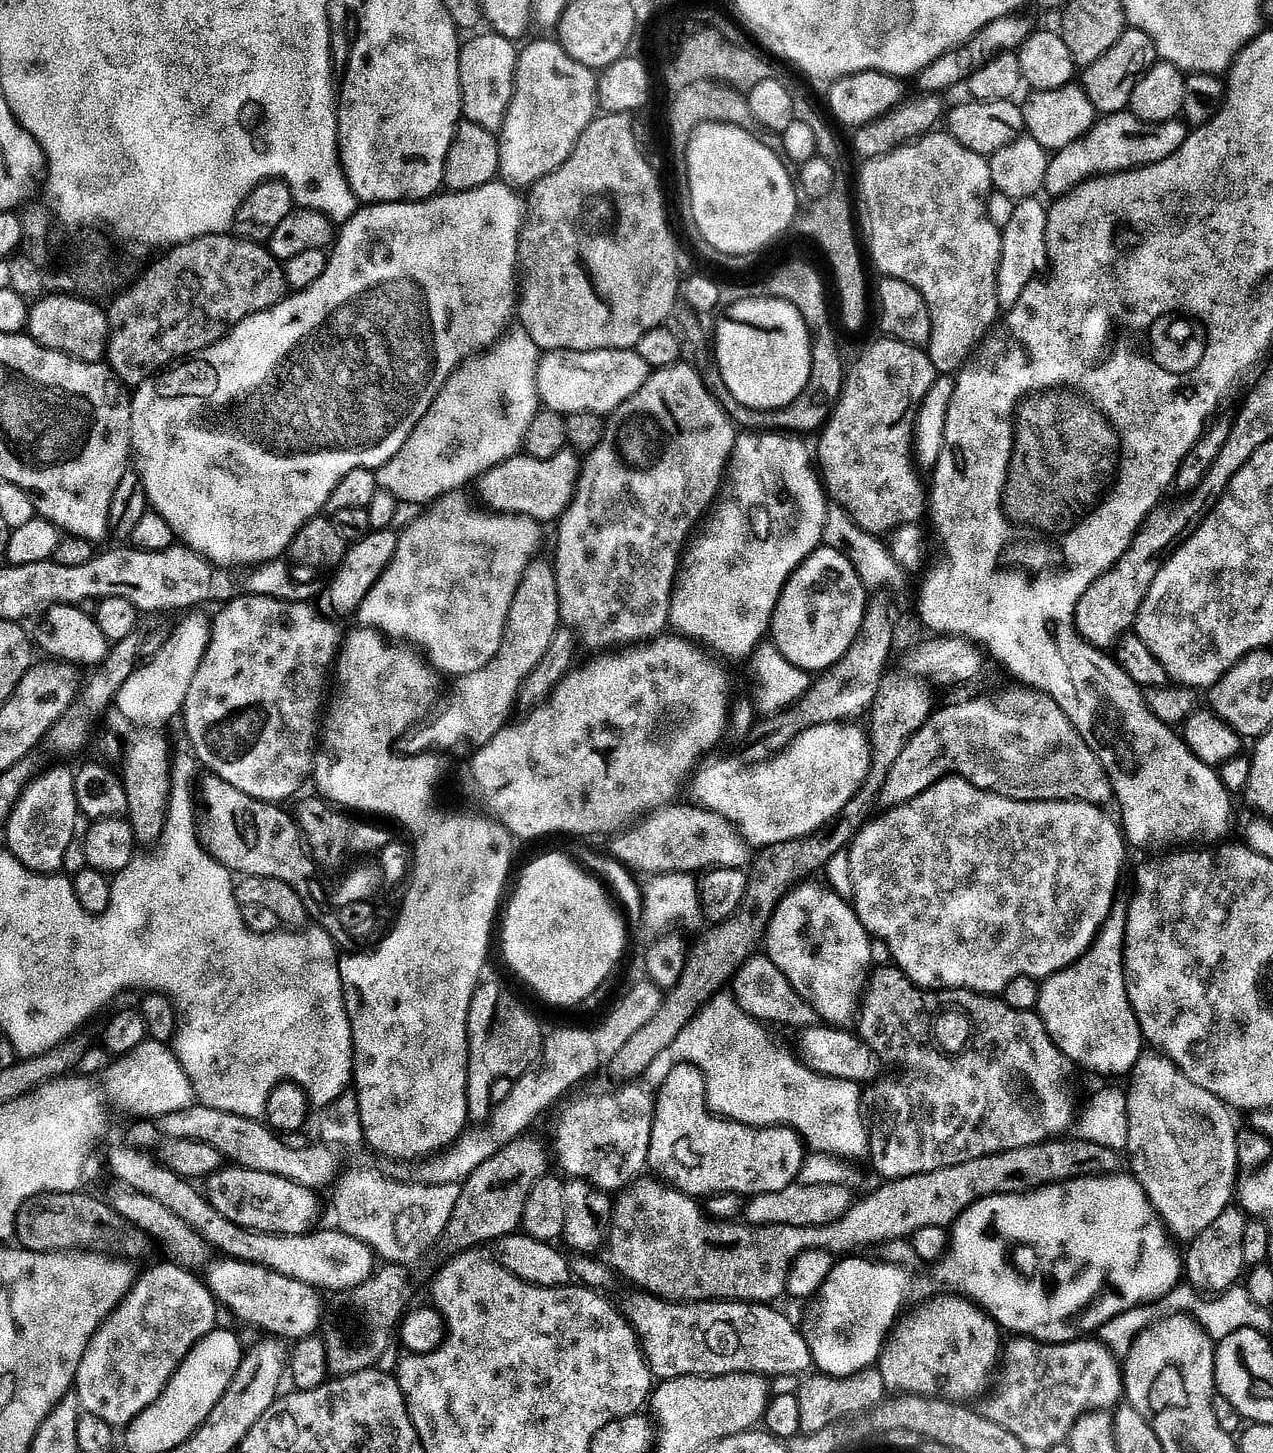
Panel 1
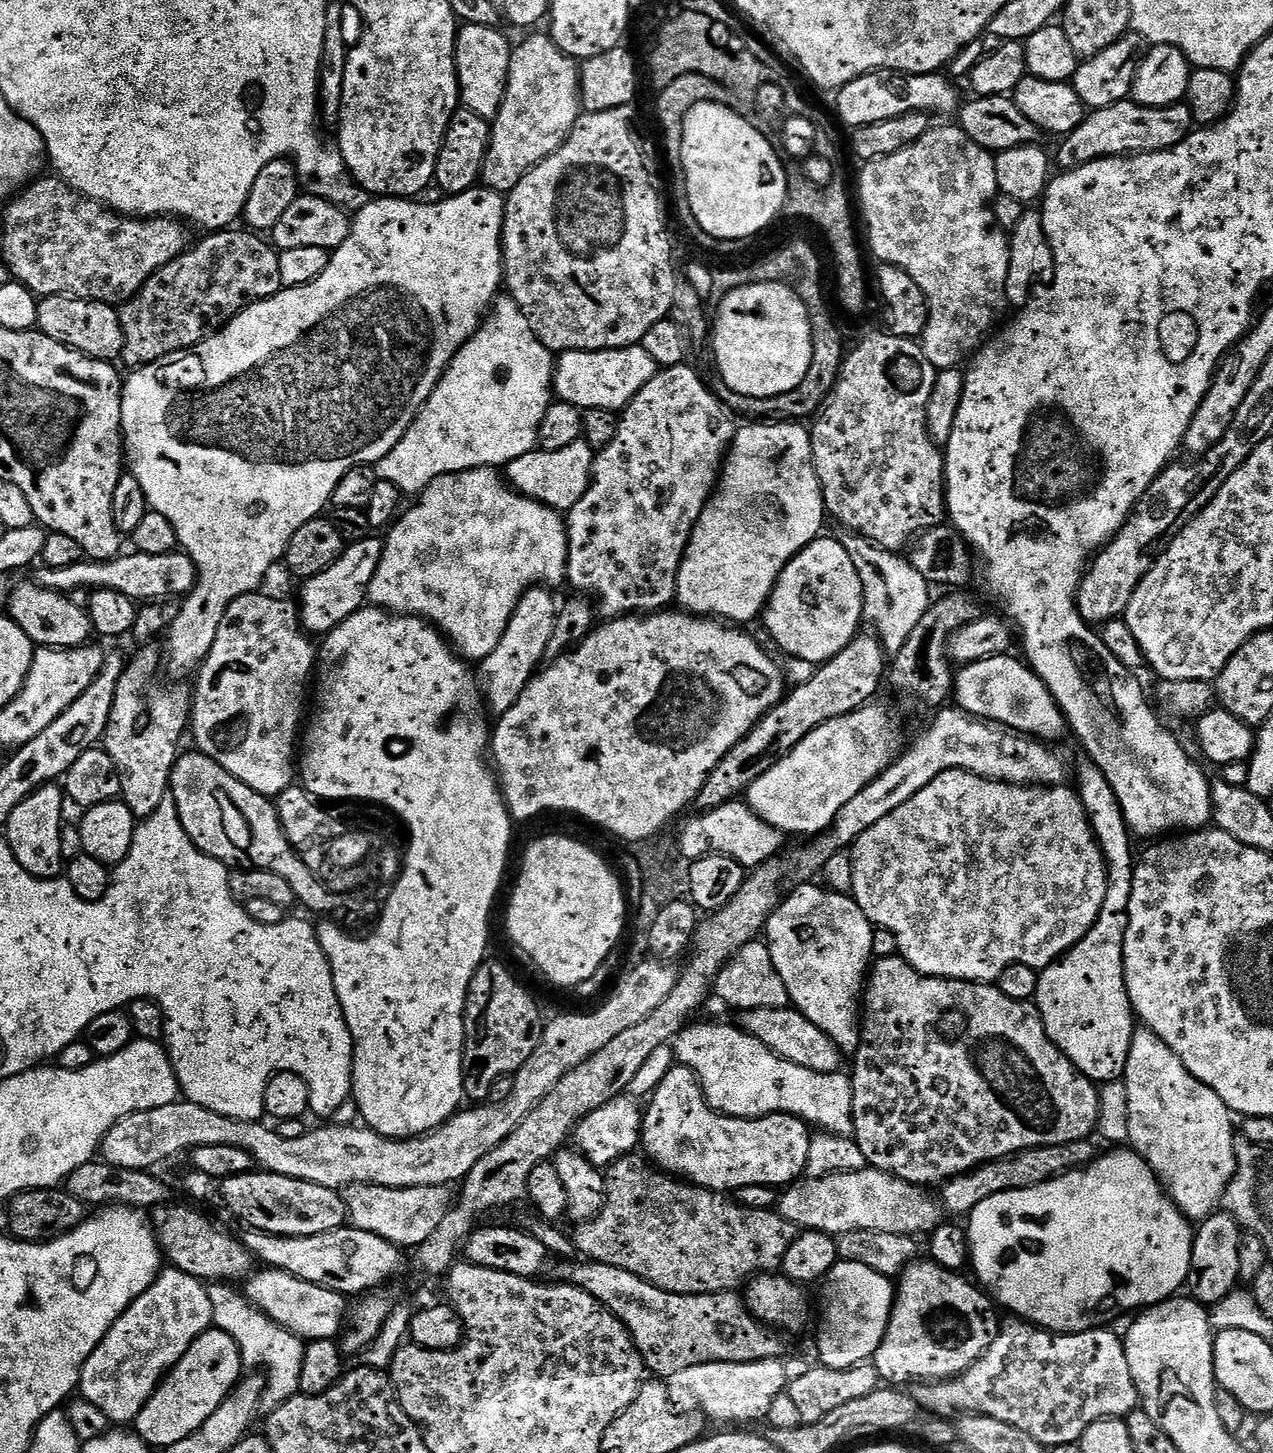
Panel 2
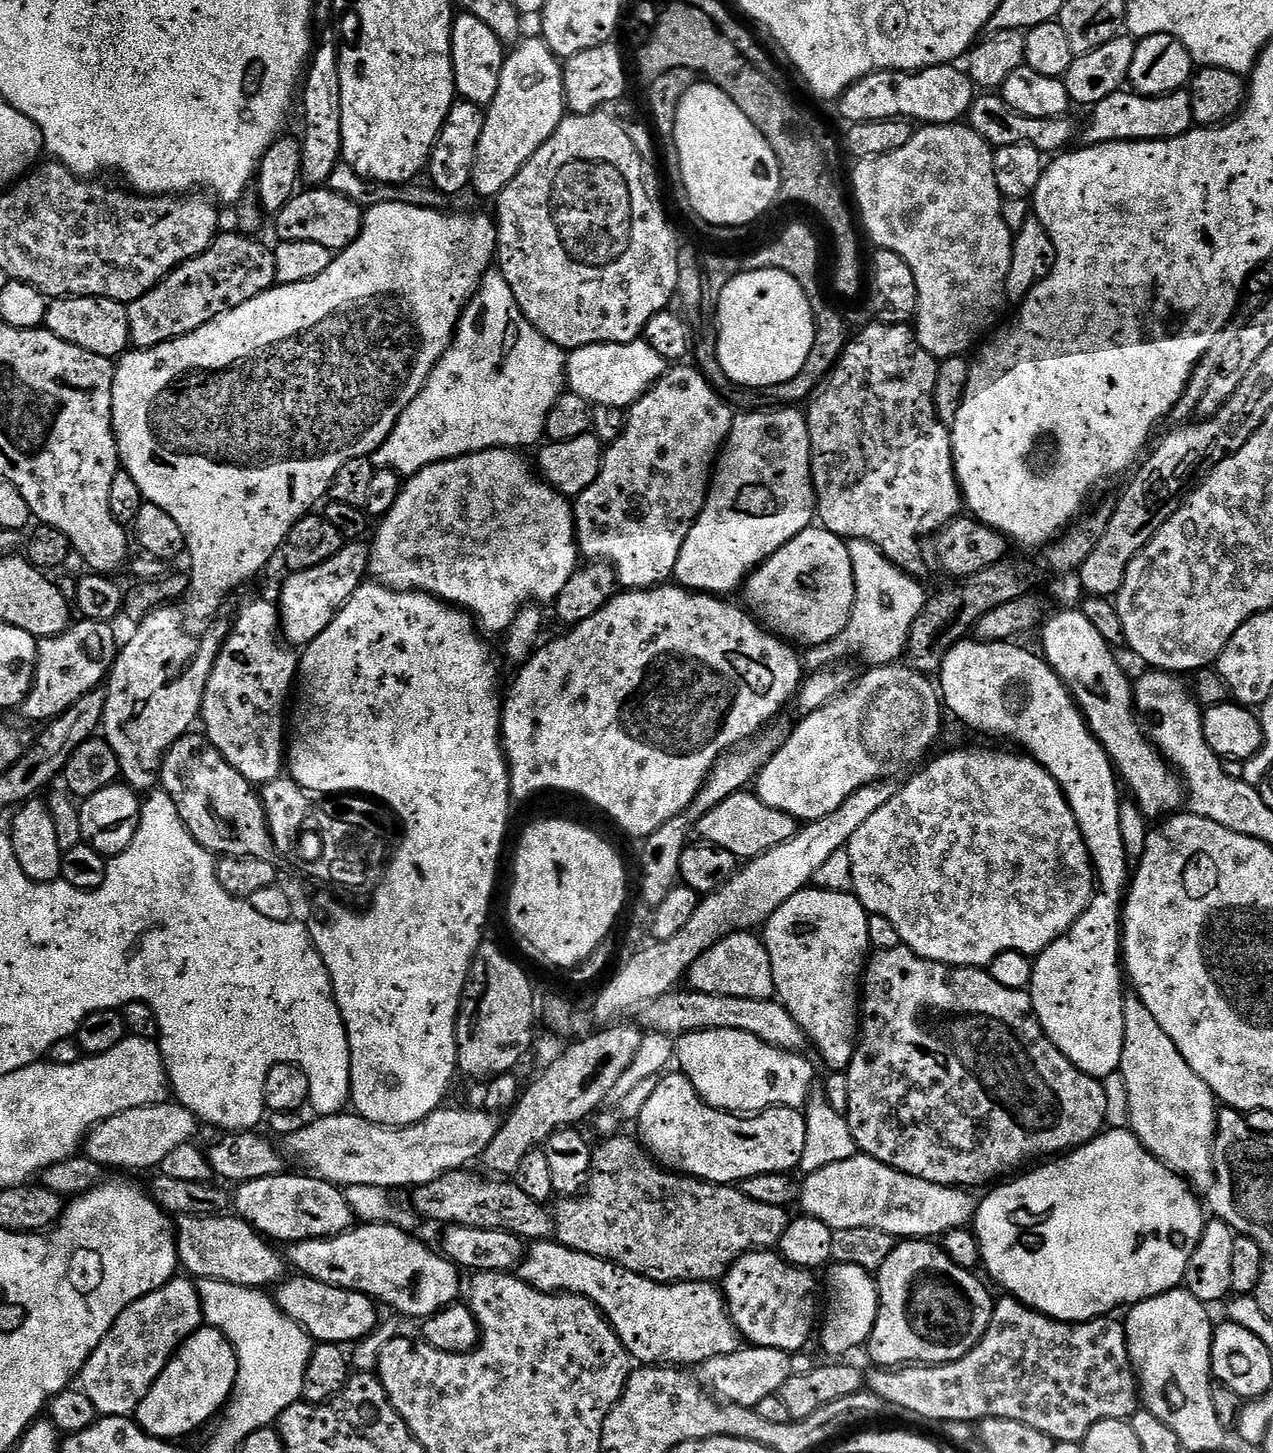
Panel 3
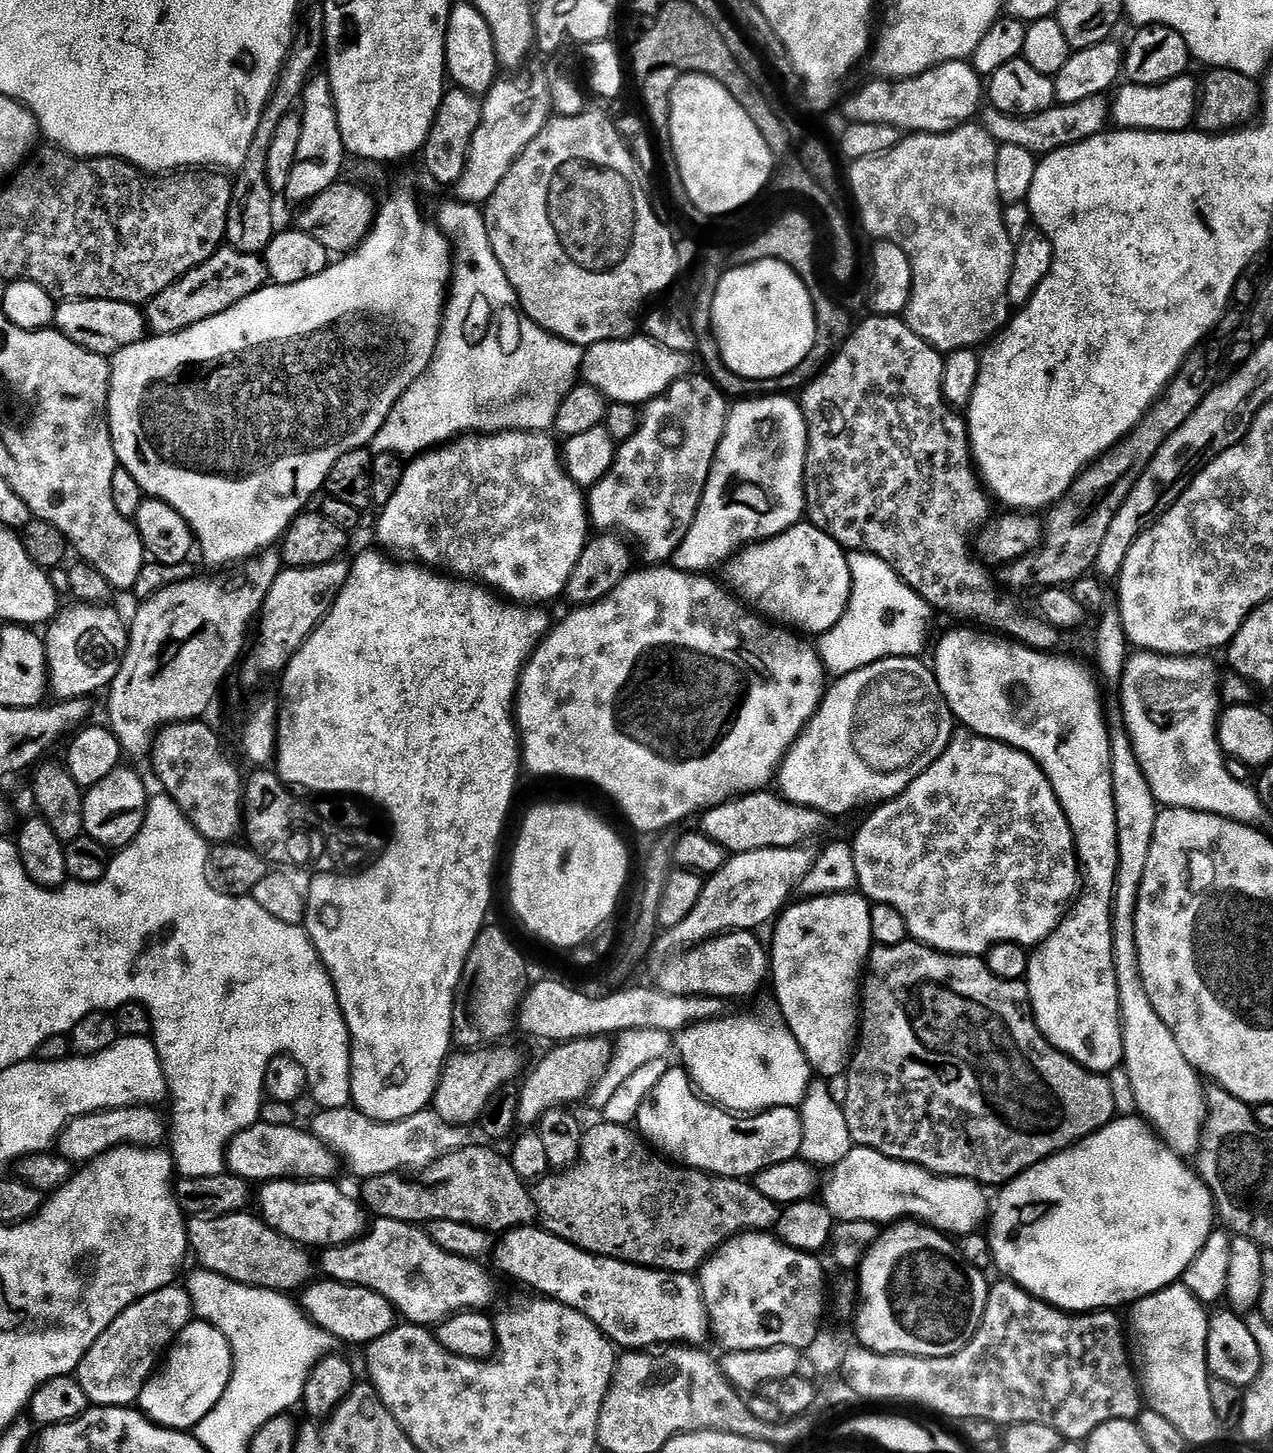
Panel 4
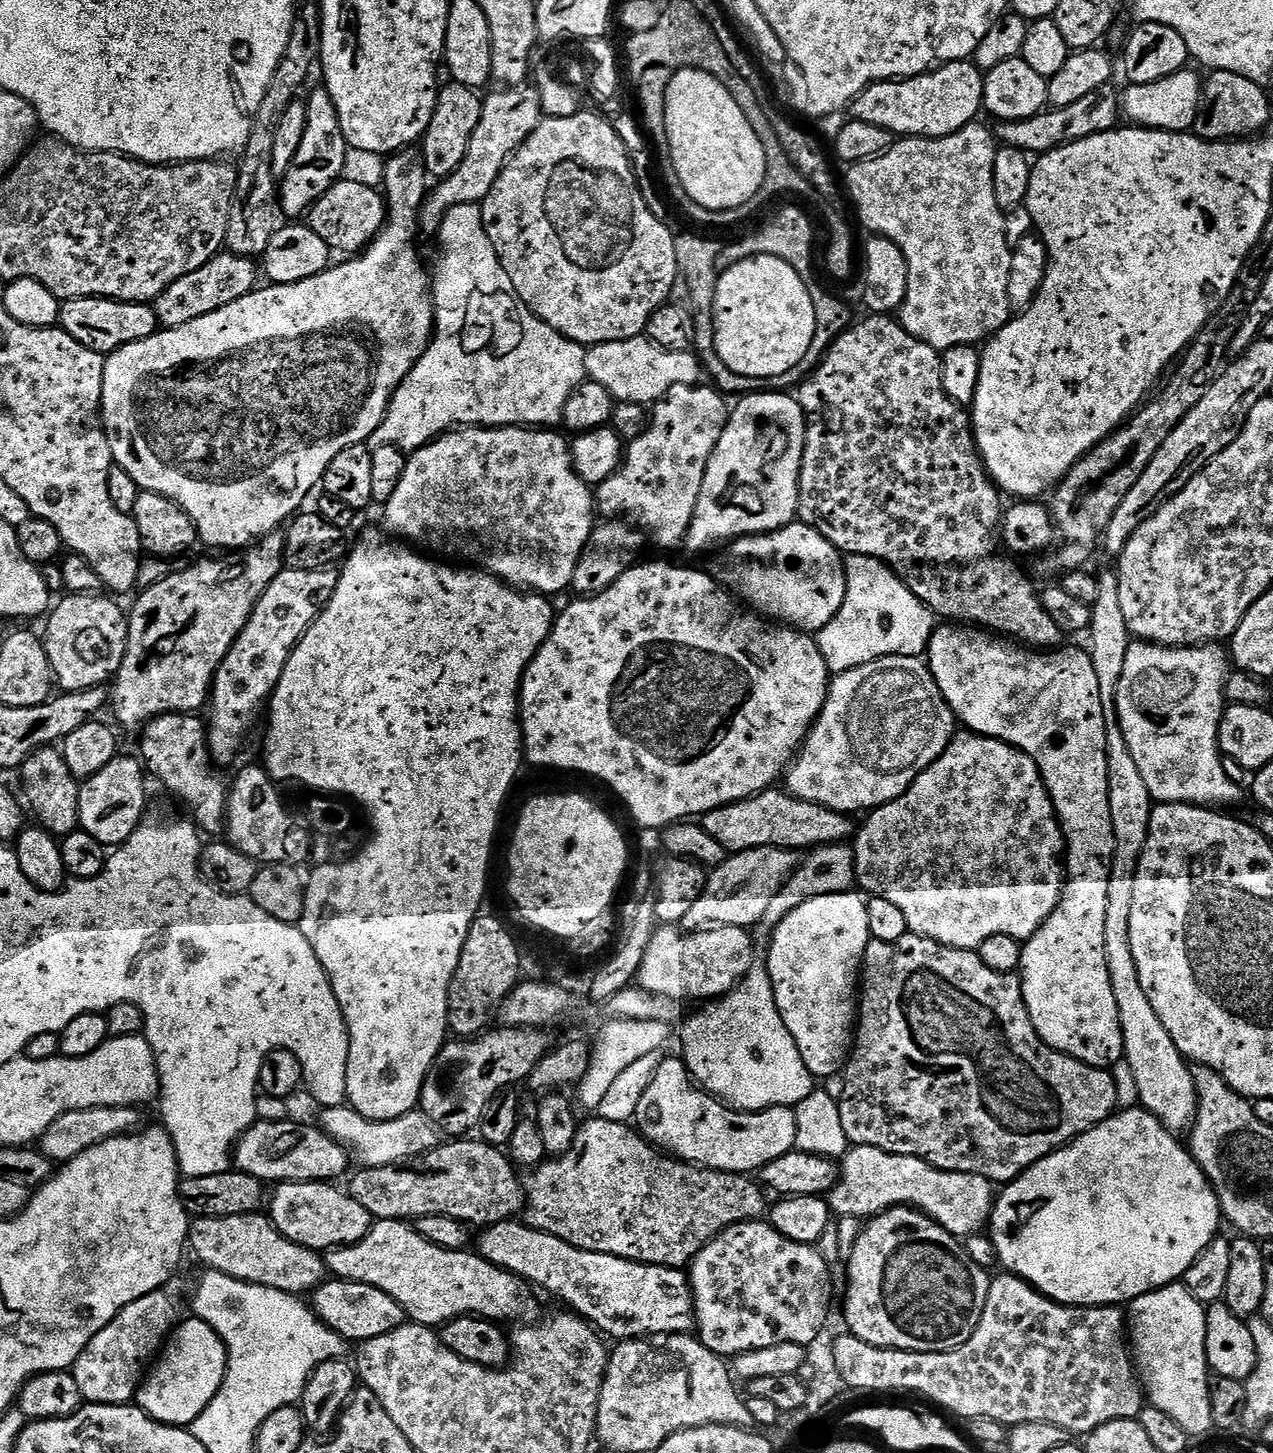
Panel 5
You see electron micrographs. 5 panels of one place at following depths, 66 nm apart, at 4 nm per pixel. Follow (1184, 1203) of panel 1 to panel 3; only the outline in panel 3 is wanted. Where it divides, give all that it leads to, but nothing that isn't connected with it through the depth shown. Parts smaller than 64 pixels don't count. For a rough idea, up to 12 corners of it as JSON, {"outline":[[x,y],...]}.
{"outline":[[1139,996],[1124,997],[1130,1131],[1214,1183],[1218,1101]]}

